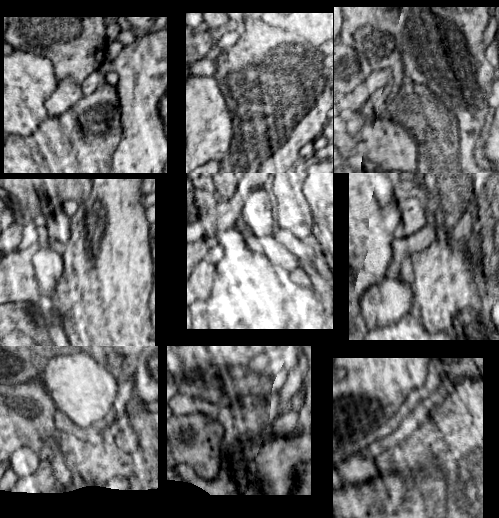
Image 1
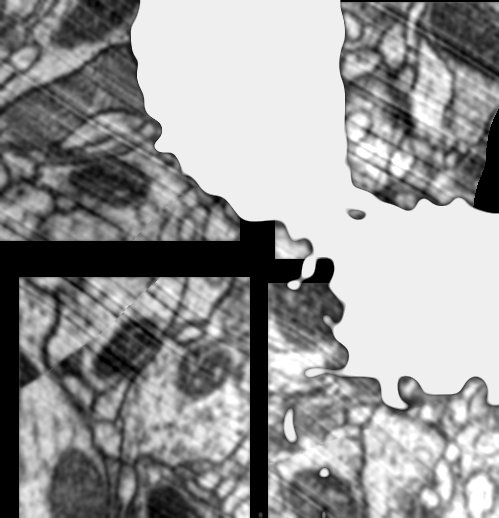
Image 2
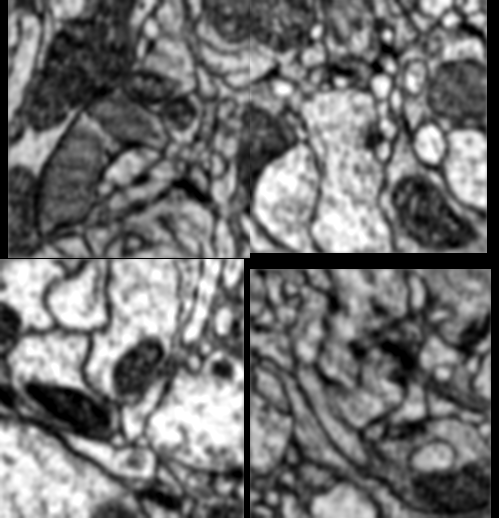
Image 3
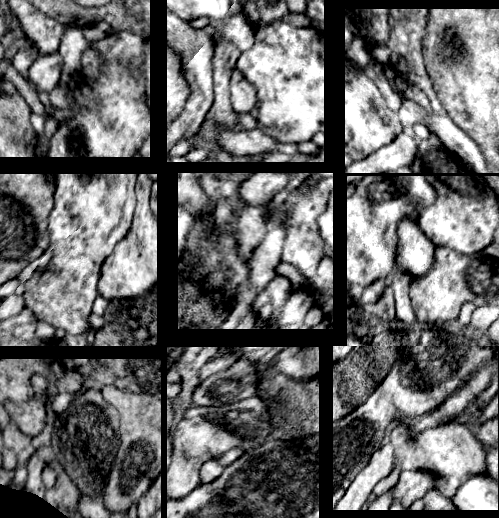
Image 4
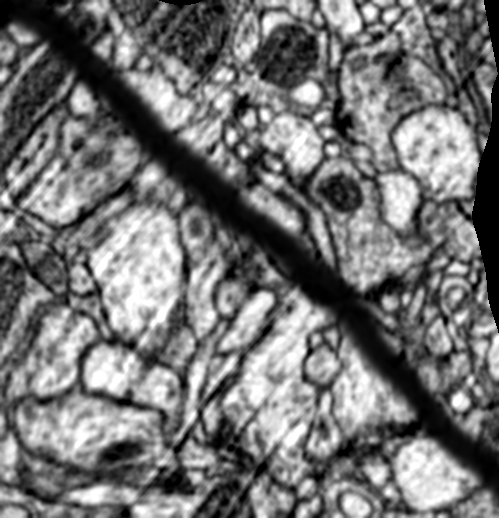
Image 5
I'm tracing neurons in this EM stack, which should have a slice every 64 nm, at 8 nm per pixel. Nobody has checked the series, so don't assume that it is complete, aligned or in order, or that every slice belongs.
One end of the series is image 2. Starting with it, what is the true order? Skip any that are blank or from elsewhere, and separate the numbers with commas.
2, 3, 4, 1, 5

